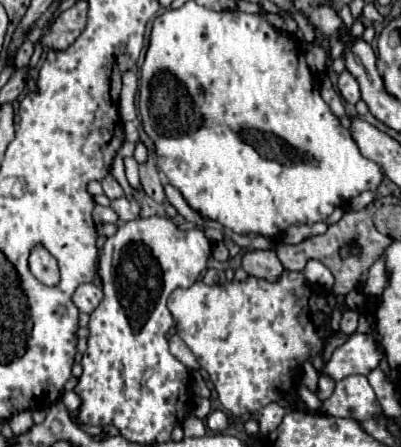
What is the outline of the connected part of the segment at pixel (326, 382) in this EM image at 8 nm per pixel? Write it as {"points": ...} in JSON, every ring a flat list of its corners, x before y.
{"points":[[322,375,322,377,320,377,320,381,318,381,318,389,316,389,318,399,320,399,320,401,326,401,326,399,334,393,334,387,336,387,336,383,334,383,330,377]]}

